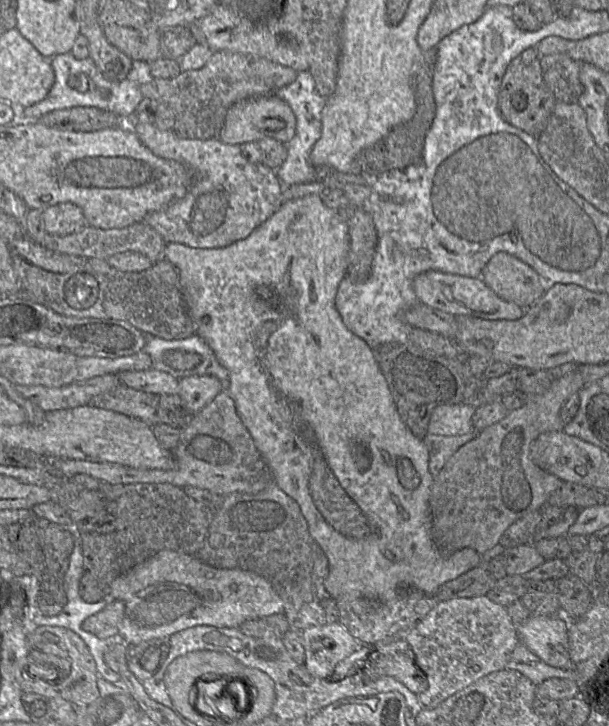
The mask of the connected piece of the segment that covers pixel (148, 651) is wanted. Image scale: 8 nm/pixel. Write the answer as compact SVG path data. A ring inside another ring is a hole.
M169 637L154 638L128 645L127 667L140 681L156 674L170 649Z

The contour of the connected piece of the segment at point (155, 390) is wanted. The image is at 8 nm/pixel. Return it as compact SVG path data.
M154 368L144 371L123 371L117 374L121 384L155 395L179 394L179 380Z

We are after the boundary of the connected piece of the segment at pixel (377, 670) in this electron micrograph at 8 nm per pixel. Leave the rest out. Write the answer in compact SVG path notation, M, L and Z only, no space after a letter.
M405 639L389 640L373 646L361 673L371 681L392 677L416 695L428 687L427 678L416 665L415 654Z

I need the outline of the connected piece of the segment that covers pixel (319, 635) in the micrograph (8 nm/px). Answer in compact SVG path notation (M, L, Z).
M340 622L309 627L302 632L302 644L307 671L320 679L330 678L336 665L361 645Z

